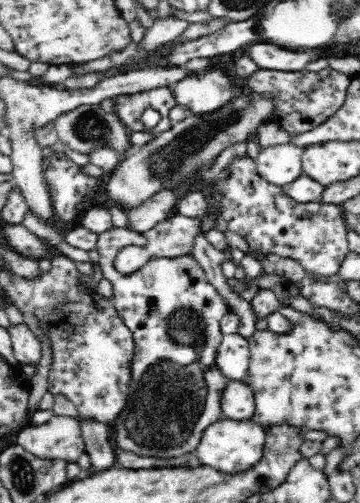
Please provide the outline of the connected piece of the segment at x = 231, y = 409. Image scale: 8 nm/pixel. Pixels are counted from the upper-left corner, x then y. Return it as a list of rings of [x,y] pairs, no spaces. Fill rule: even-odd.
[[[226,380],[226,383],[219,399],[222,418],[249,420],[255,410],[252,388],[242,380]]]

